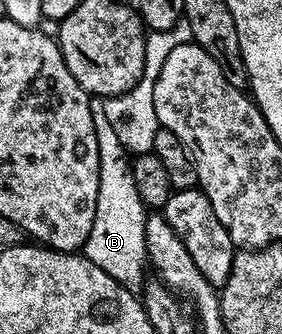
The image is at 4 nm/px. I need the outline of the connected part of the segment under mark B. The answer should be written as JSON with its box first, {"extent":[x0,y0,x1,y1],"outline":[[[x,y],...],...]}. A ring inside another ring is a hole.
{"extent":[82,98,149,293],"outline":[[[100,98],[90,99],[90,110],[94,118],[94,130],[98,138],[98,206],[94,210],[94,226],[86,238],[82,254],[98,270],[106,270],[114,282],[126,290],[139,293],[146,283],[145,270],[149,267],[146,250],[146,218],[142,198],[138,198],[138,186],[134,186],[132,173],[133,157],[122,146],[118,133],[106,119],[106,106]]]}

